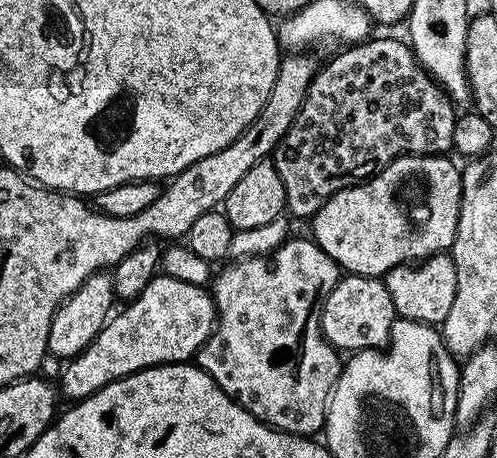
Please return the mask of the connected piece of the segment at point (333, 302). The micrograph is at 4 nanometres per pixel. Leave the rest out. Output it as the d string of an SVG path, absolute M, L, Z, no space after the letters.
M344 275L333 290L326 293L321 304L324 338L336 350L347 351L347 354L363 352L367 348L382 349L390 341L391 327L396 319L386 279L378 276Z

